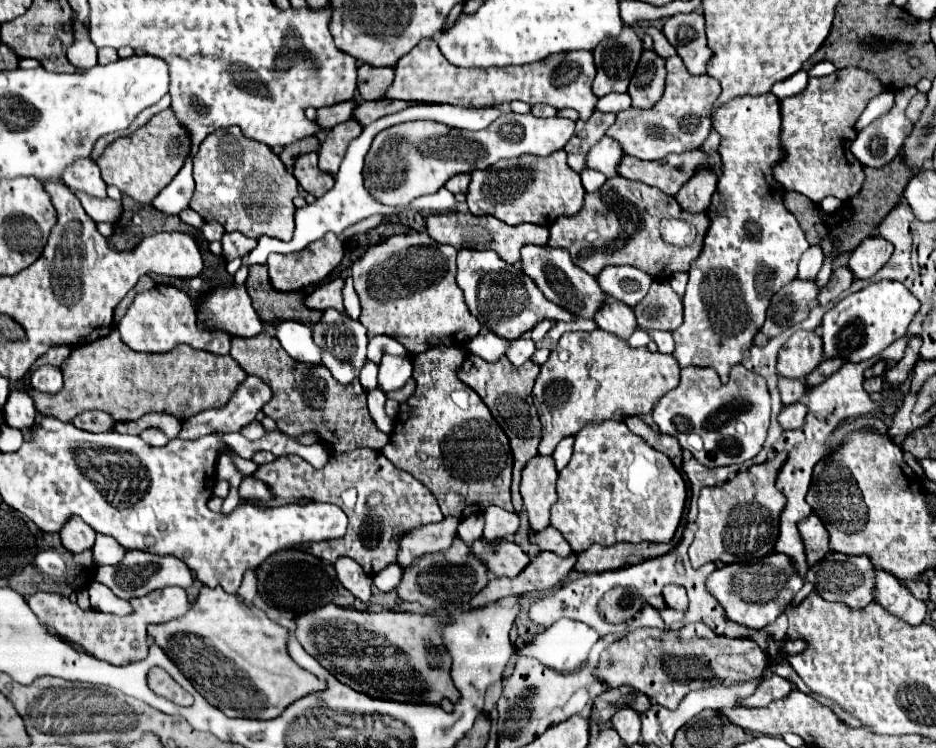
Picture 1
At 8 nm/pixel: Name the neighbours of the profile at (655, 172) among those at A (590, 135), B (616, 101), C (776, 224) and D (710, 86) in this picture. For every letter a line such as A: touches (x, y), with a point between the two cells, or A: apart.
A: apart
B: apart
C: touches (722, 161)
D: touches (662, 157)

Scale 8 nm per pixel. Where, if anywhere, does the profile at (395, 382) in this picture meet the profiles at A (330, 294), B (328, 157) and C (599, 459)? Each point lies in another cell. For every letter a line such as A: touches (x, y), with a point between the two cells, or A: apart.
A: apart
B: apart
C: apart

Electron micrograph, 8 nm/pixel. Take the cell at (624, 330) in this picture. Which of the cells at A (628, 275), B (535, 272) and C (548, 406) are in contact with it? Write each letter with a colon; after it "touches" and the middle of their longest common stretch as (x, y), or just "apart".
A: touches (622, 302)
B: touches (601, 310)
C: touches (611, 333)

